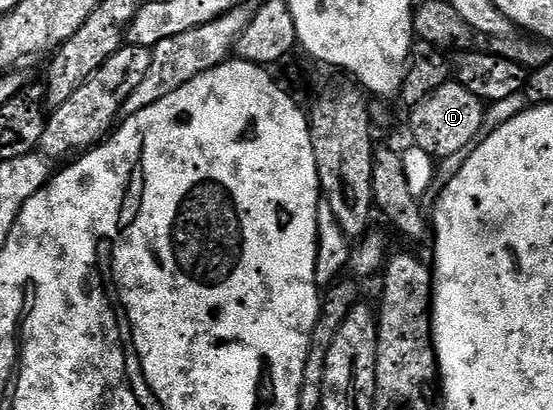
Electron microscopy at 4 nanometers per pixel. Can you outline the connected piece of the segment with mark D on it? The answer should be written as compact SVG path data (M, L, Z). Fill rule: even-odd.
M450 79L425 101L411 106L412 137L416 140L413 141L415 148L426 151L433 159L452 157L460 152L463 154L481 136L485 108L485 102L480 101L470 91L466 91L466 87L462 87L459 81Z

